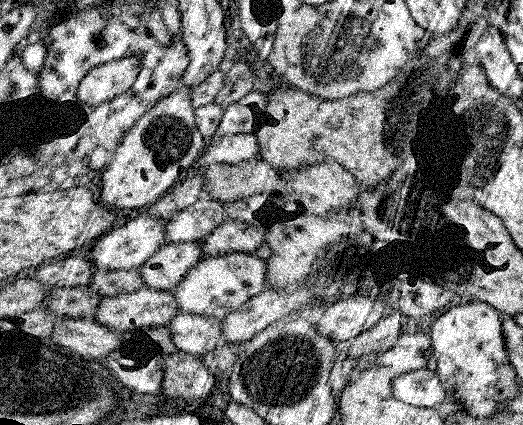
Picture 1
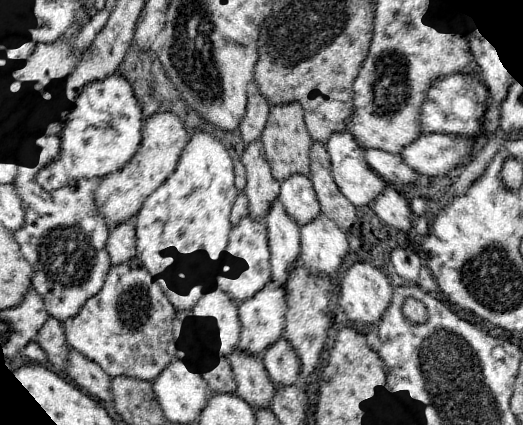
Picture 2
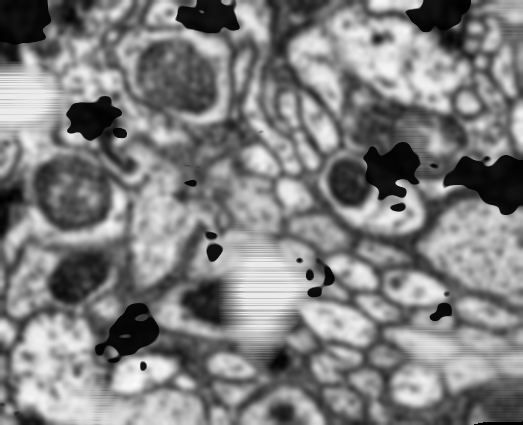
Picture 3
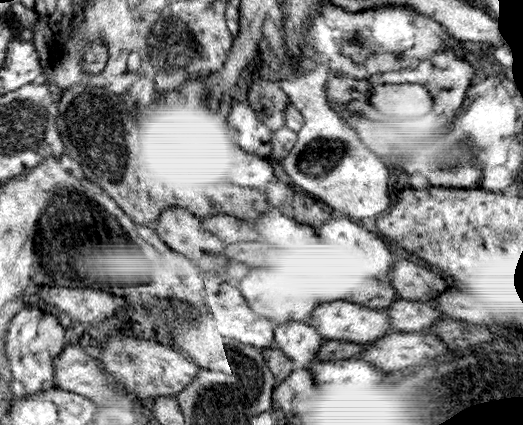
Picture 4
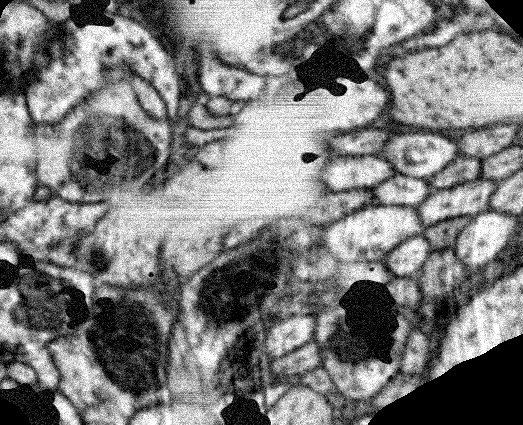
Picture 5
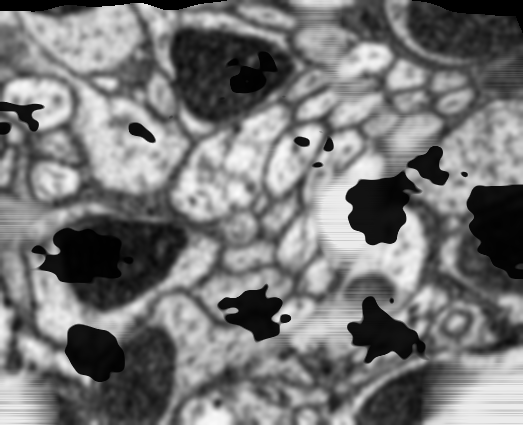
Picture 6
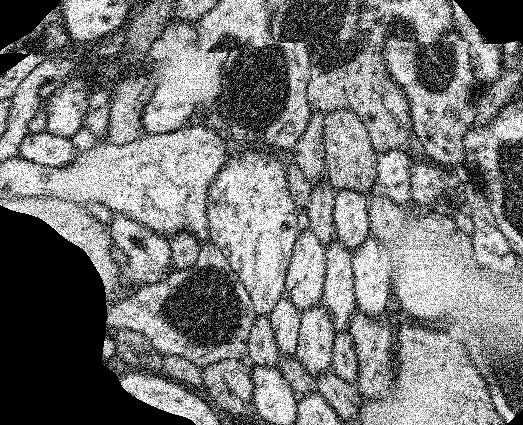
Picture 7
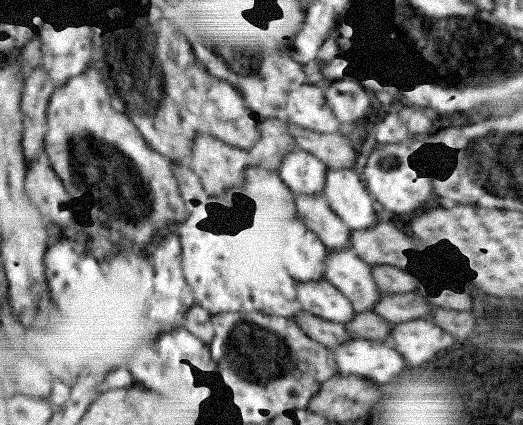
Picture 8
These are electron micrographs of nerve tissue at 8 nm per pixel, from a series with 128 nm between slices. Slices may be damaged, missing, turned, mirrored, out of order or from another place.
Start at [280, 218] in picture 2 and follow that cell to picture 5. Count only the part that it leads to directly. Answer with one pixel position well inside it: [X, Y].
[397, 190]

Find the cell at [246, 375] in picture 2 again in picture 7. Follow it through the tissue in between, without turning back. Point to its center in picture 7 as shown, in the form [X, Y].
[344, 400]

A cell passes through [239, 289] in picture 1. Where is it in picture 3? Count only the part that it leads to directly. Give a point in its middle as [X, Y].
[332, 322]

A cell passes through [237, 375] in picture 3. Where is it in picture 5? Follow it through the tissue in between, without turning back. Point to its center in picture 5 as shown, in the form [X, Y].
[282, 338]

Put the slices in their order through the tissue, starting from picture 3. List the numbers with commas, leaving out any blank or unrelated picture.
3, 5, 1, 4, 6, 7, 8, 2

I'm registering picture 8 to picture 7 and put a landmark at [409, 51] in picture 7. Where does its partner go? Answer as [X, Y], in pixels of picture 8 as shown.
[206, 57]

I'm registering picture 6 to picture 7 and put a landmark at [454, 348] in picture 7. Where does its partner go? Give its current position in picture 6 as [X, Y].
[449, 213]

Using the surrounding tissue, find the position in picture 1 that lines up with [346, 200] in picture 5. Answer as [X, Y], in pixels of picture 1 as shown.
[206, 253]

